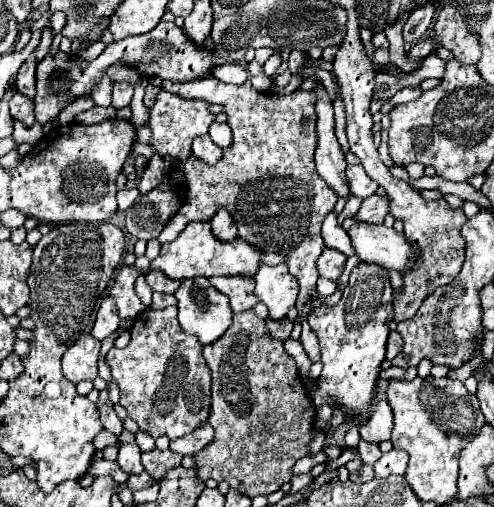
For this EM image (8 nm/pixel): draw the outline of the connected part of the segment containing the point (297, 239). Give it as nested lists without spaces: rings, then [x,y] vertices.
[[[206,76],[188,82],[162,80],[162,88],[188,100],[220,104],[228,116],[234,140],[224,150],[220,162],[214,166],[208,166],[194,156],[184,162],[188,188],[186,202],[166,224],[164,232],[160,232],[158,242],[172,242],[188,222],[206,222],[214,216],[216,208],[226,208],[236,220],[238,236],[242,240],[256,244],[264,252],[280,252],[290,256],[286,264],[290,266],[292,276],[296,276],[300,282],[300,294],[296,302],[300,316],[296,322],[302,322],[310,310],[308,296],[316,290],[316,260],[324,250],[320,228],[338,200],[338,196],[320,178],[314,164],[314,152],[318,144],[314,110],[316,94],[296,90],[292,94],[278,96],[272,90],[258,92],[250,80],[234,86]]]

